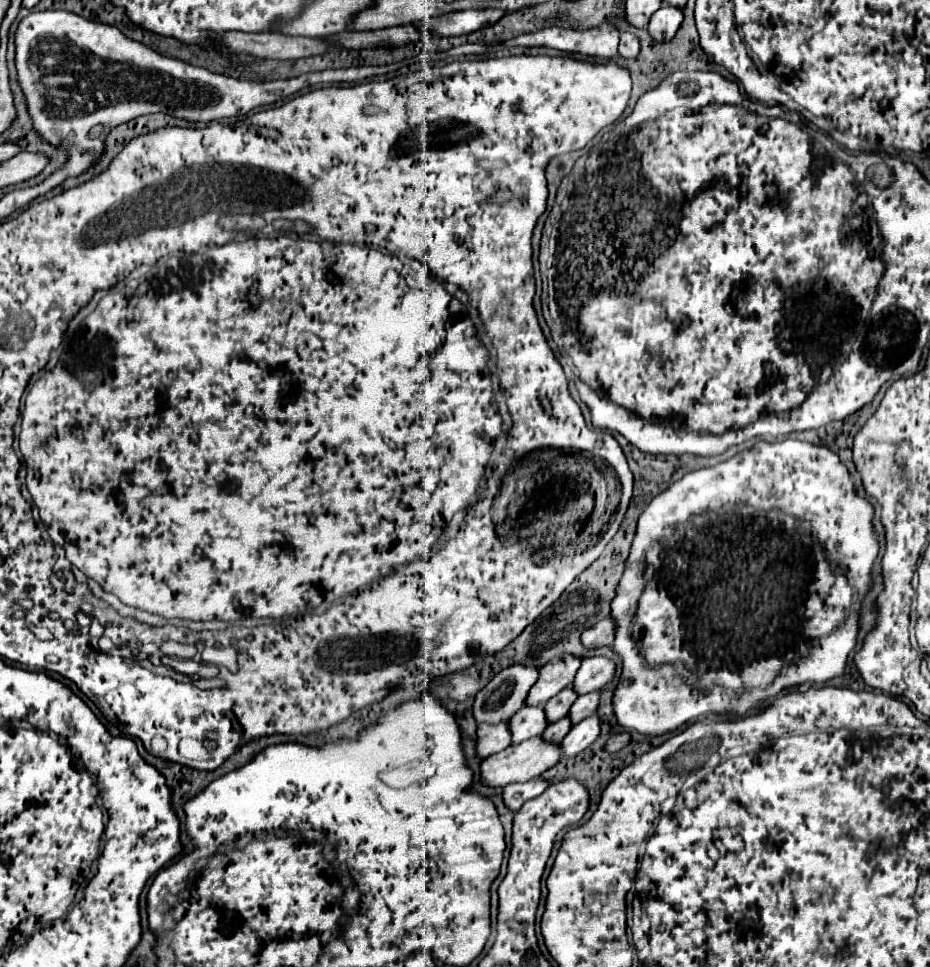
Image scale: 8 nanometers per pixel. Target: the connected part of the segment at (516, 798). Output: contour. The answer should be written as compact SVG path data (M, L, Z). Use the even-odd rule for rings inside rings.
M531 779L529 783L515 783L515 785L507 785L501 793L503 803L509 811L519 811L523 807L525 801L535 799L537 795L541 795L547 789L547 781L545 779Z

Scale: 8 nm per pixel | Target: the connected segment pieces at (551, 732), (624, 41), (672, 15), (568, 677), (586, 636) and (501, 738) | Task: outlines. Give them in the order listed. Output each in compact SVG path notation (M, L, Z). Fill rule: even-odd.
M565 717L565 719L561 719L559 723L549 725L549 727L543 731L543 739L545 739L547 743L561 743L561 739L569 733L569 729L571 729L571 723L569 723L569 719Z
M623 33L621 35L621 43L619 43L619 55L623 59L631 59L639 53L639 41L633 33Z
M661 5L661 9L651 17L647 31L655 41L671 41L681 25L681 19L683 11L677 11L677 7Z
M563 655L561 659L553 659L547 665L539 667L539 679L529 689L525 705L531 705L531 707L545 705L561 689L565 689L567 685L573 683L573 675L577 673L579 665L581 665L579 657Z
M601 619L593 627L581 633L581 643L587 649L593 647L609 647L613 643L613 619Z
M483 723L477 727L475 751L477 751L479 759L485 759L493 753L499 753L509 745L511 745L511 735L507 729L507 723L495 723L495 725Z

